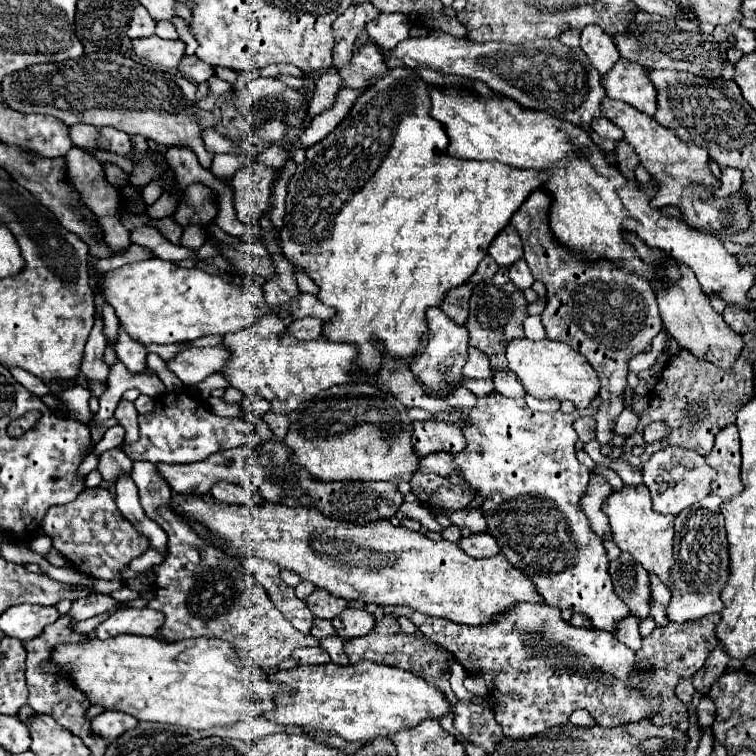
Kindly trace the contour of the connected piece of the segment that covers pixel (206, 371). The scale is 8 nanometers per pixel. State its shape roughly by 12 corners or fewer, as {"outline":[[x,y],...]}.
{"outline":[[191,347],[167,367],[187,387],[219,373],[227,347]]}

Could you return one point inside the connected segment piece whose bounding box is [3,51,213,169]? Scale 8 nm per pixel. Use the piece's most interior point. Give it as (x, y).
(101, 89)

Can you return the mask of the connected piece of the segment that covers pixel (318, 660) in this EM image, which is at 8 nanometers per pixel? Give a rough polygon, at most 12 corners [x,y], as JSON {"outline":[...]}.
{"outline":[[303,647],[293,659],[299,665],[329,663],[321,647]]}

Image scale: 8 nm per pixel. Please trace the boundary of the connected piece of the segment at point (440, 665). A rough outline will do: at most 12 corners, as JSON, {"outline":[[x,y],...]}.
{"outline":[[391,615],[381,633],[343,643],[349,663],[369,659],[411,671],[441,689],[453,727],[457,697],[449,687],[451,653],[405,635]]}

